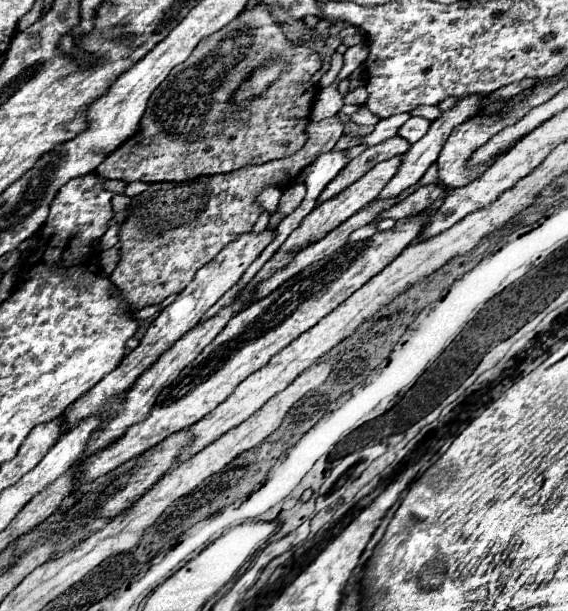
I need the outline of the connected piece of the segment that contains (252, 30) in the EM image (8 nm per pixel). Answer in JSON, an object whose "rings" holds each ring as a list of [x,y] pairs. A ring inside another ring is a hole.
{"rings":[[[235,18],[231,24],[215,32],[213,36],[199,42],[199,46],[193,50],[191,58],[187,58],[183,64],[175,66],[169,76],[159,84],[159,88],[151,94],[149,106],[139,122],[139,132],[135,138],[129,138],[125,144],[121,144],[111,156],[107,156],[99,168],[97,174],[101,178],[113,178],[123,182],[185,182],[195,180],[203,174],[225,174],[237,168],[243,168],[247,164],[263,164],[275,158],[285,158],[297,152],[305,144],[305,126],[309,124],[309,106],[305,102],[311,102],[313,90],[317,84],[311,82],[311,76],[321,68],[321,58],[315,50],[301,50],[299,46],[293,46],[287,42],[287,38],[281,32],[281,26],[275,18]],[[273,56],[279,56],[283,62],[289,64],[289,70],[285,70],[263,96],[255,96],[249,100],[243,108],[231,110],[233,96],[239,90],[241,84],[253,76],[259,68],[265,68],[269,62],[273,62]]]}

